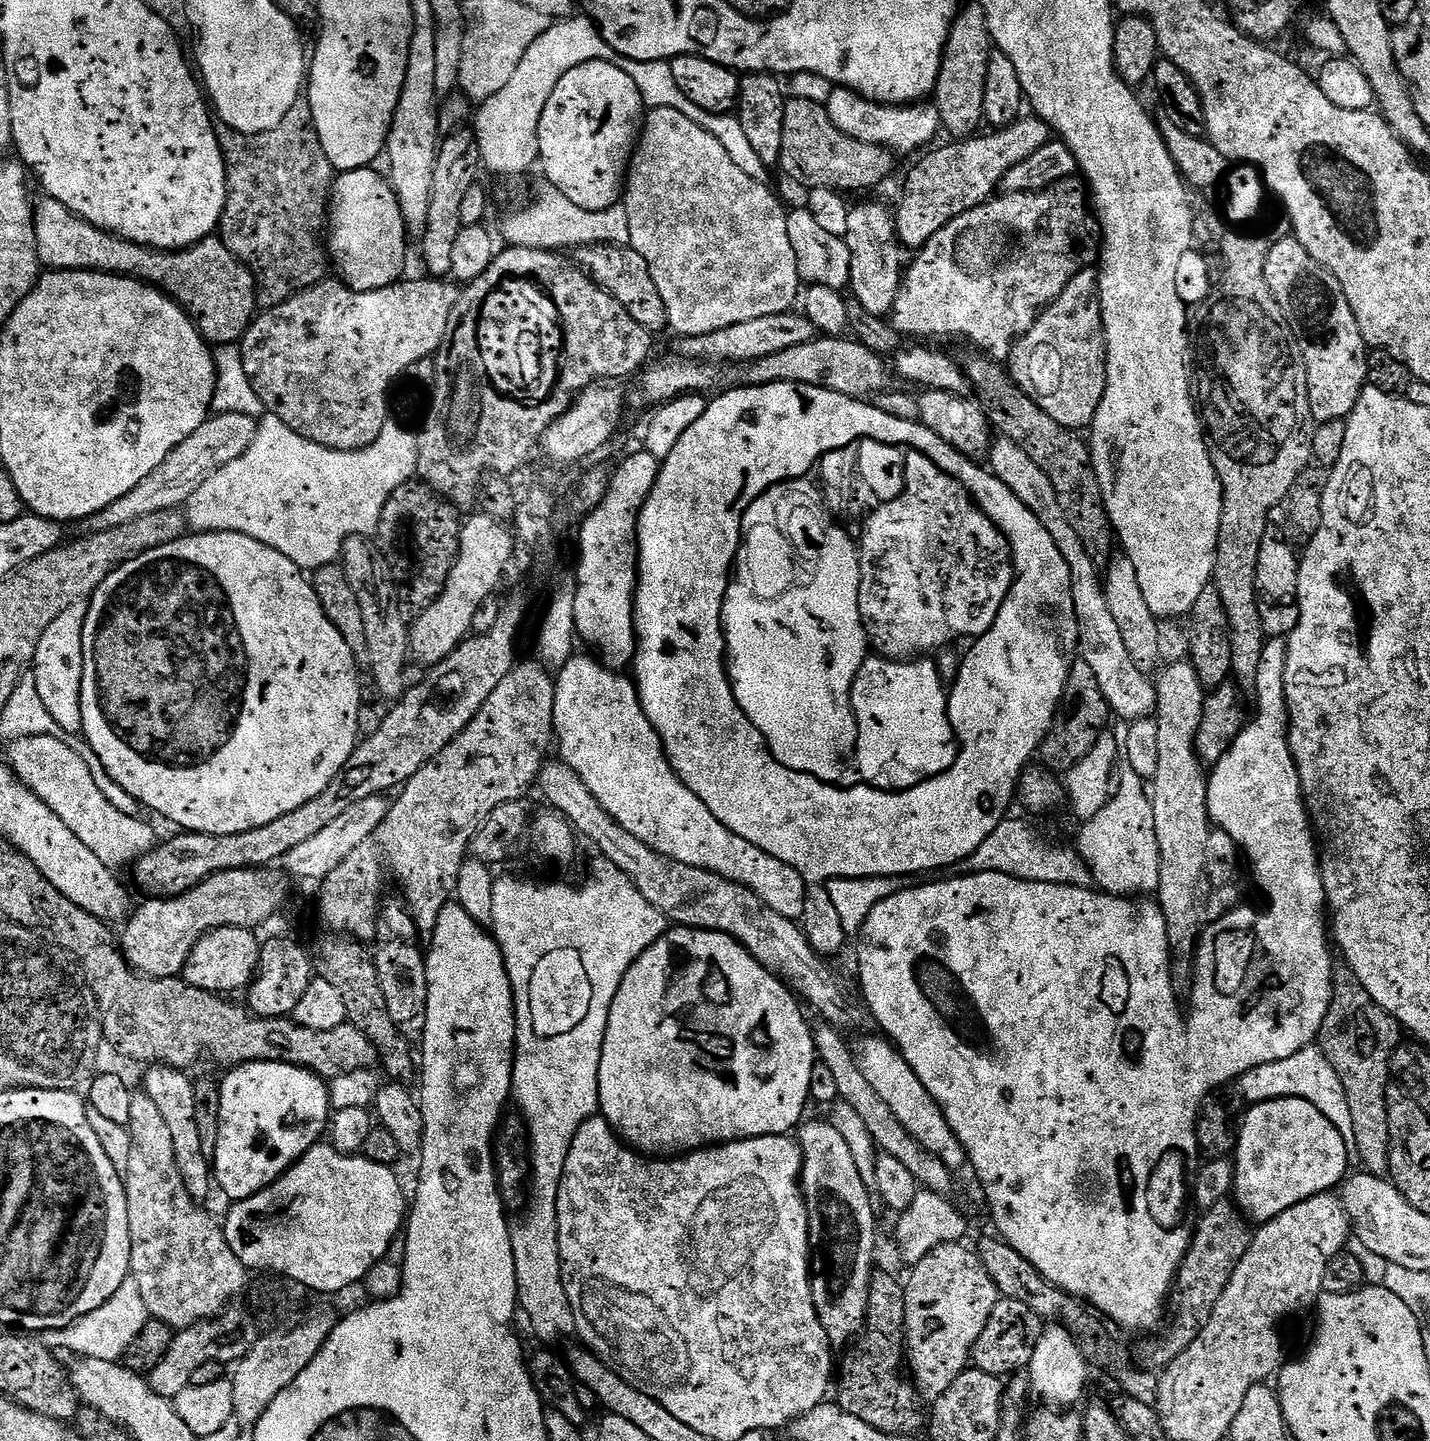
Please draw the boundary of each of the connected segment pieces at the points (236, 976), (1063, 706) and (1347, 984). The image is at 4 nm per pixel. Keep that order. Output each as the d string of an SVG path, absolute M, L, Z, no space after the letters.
M214 928L206 933L194 946L184 964L183 979L198 986L203 992L232 994L247 989L251 985L256 967L260 965L261 941L256 941L257 933L246 928Z
M1073 659L1064 687L1064 699L1060 701L1060 710L1056 713L1052 729L1048 731L1038 749L1041 763L1049 771L1067 773L1089 754L1099 736L1109 727L1108 716L1110 717L1108 702L1098 686L1098 678L1094 678L1094 670L1090 670L1084 660Z
M1347 966L1332 973L1330 1010L1320 1027L1318 1047L1337 1071L1345 1087L1354 1120L1354 1152L1360 1155L1359 1171L1371 1176L1385 1177L1390 1158L1390 1134L1386 1114L1386 1089L1390 1083L1389 1064L1392 1052L1401 1043L1402 1029L1393 1016L1362 986L1362 982Z

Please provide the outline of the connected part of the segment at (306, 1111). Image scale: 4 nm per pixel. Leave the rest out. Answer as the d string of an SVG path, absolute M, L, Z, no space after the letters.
M259 1060L253 1064L242 1064L231 1069L232 1072L220 1085L220 1125L216 1139L214 1157L214 1180L235 1202L250 1198L261 1192L269 1184L280 1179L313 1144L321 1139L320 1131L325 1131L330 1120L329 1085L325 1077L316 1075L309 1068L299 1068L282 1062Z

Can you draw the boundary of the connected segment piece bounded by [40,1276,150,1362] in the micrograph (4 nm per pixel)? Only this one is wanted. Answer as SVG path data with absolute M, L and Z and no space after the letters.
M129 1276L114 1295L98 1309L80 1316L62 1329L45 1329L41 1333L40 1340L50 1349L62 1348L80 1358L118 1362L149 1319L145 1302L138 1294L138 1284Z

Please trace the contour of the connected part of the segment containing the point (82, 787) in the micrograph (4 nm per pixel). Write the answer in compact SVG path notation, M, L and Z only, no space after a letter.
M21 736L8 748L7 763L30 791L82 838L88 847L106 867L120 870L123 864L131 865L156 847L158 837L144 818L130 818L122 810L114 810L106 802L106 794L98 790L94 774L74 750L64 741L53 736Z

